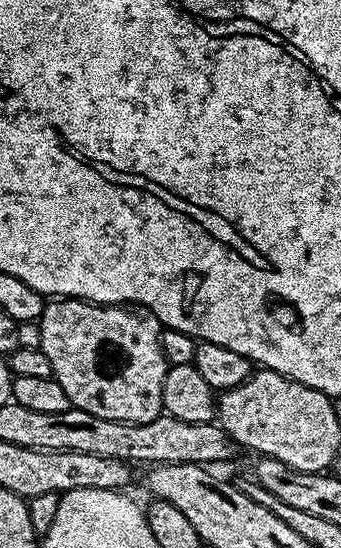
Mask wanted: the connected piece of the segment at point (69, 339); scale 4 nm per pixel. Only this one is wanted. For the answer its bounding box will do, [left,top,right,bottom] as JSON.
[40,298,166,424]

